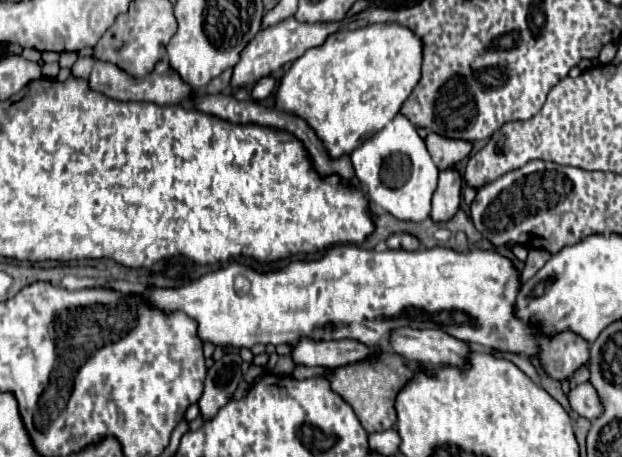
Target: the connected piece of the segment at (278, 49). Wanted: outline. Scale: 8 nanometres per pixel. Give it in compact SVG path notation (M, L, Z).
M286 18L274 26L262 28L240 52L240 60L232 68L230 86L240 88L240 86L256 84L260 78L282 68L286 62L294 62L296 58L300 58L308 48L320 46L326 40L326 36L330 36L338 28L340 24L306 24L306 22L298 22L296 18Z

